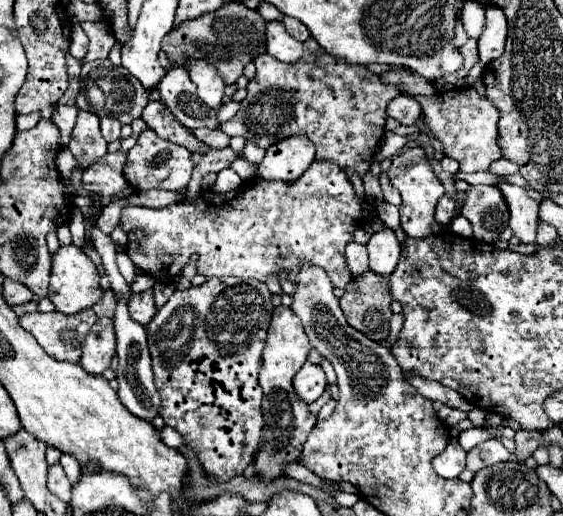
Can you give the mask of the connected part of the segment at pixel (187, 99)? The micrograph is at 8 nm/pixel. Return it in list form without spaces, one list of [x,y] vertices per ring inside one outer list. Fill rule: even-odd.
[[[171,67],[159,81],[161,101],[187,129],[219,127],[217,111],[209,109],[197,95],[197,87],[185,67]]]

